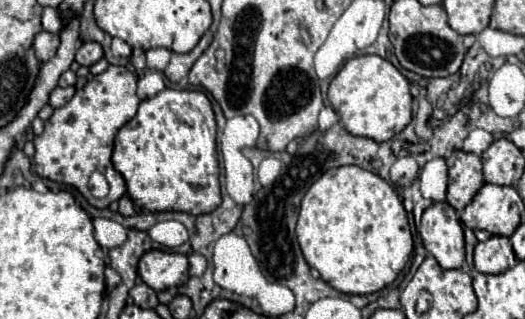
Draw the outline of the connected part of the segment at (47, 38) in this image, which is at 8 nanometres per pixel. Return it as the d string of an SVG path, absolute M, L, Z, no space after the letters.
M39 32L39 34L35 36L35 52L37 52L37 58L39 58L41 62L49 62L49 60L55 56L59 44L61 44L61 40L59 40L57 34Z

